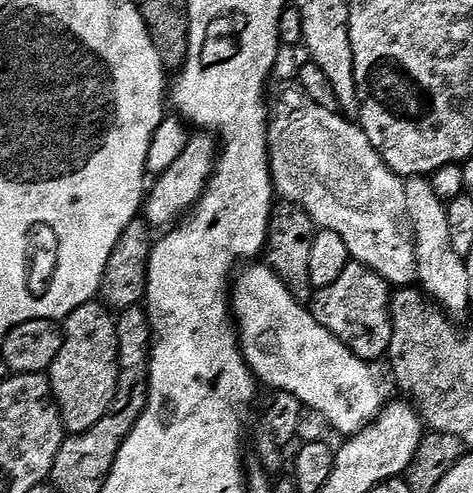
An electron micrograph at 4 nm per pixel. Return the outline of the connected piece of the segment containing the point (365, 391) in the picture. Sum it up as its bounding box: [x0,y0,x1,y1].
[232,262,384,438]

